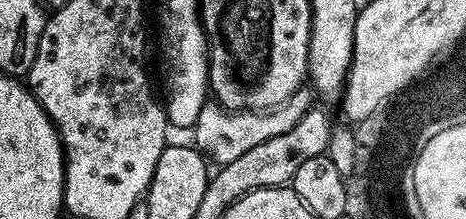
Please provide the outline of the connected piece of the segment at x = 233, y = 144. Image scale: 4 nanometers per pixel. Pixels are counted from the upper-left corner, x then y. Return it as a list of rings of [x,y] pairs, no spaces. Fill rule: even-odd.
[[[302,87],[294,93],[292,101],[287,101],[280,109],[272,111],[230,111],[217,104],[216,100],[206,100],[203,111],[199,111],[199,119],[191,130],[192,144],[200,149],[210,162],[217,161],[218,166],[231,163],[231,159],[239,159],[243,151],[251,151],[251,147],[259,147],[259,143],[267,143],[267,139],[275,139],[275,135],[283,135],[291,131],[291,127],[295,127],[295,123],[299,123],[299,119],[303,119],[306,111],[311,108],[309,97],[311,98],[310,90]]]

